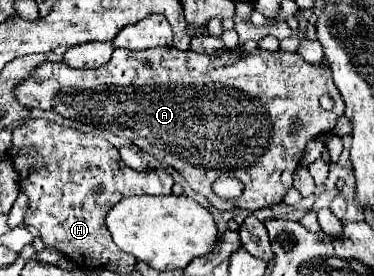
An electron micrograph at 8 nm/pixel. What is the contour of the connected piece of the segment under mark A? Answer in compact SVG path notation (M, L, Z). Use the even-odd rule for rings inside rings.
M174 46L142 52L116 48L112 60L96 70L74 70L64 62L44 62L32 76L28 76L28 80L24 80L24 84L20 84L20 88L16 88L16 100L26 108L52 108L64 118L80 120L102 130L106 128L108 132L130 140L142 152L152 154L162 166L178 170L190 188L204 194L212 206L246 208L252 212L276 206L284 200L286 192L292 188L292 174L298 168L306 142L332 132L338 116L344 114L344 100L326 66L312 66L298 52L268 52L262 48L256 48L254 52L224 50L214 56L192 50L182 52ZM324 94L334 100L330 112L320 106ZM292 120L300 120L302 124L298 134L290 132ZM222 176L238 178L244 184L240 198L224 200L212 190L214 180Z

